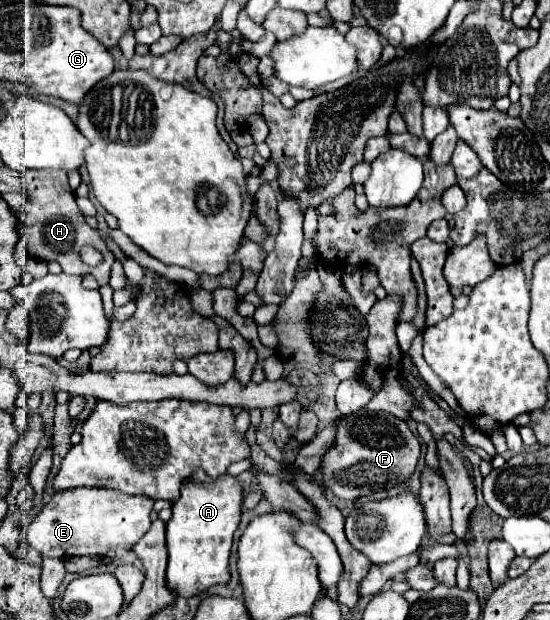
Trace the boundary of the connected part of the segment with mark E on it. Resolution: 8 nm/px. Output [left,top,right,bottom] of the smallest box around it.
[29,488,153,558]

